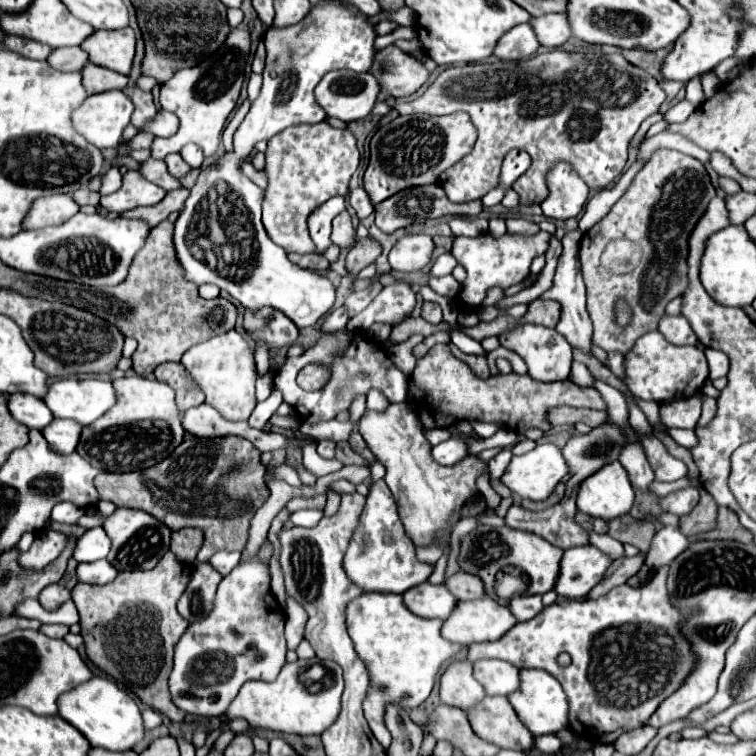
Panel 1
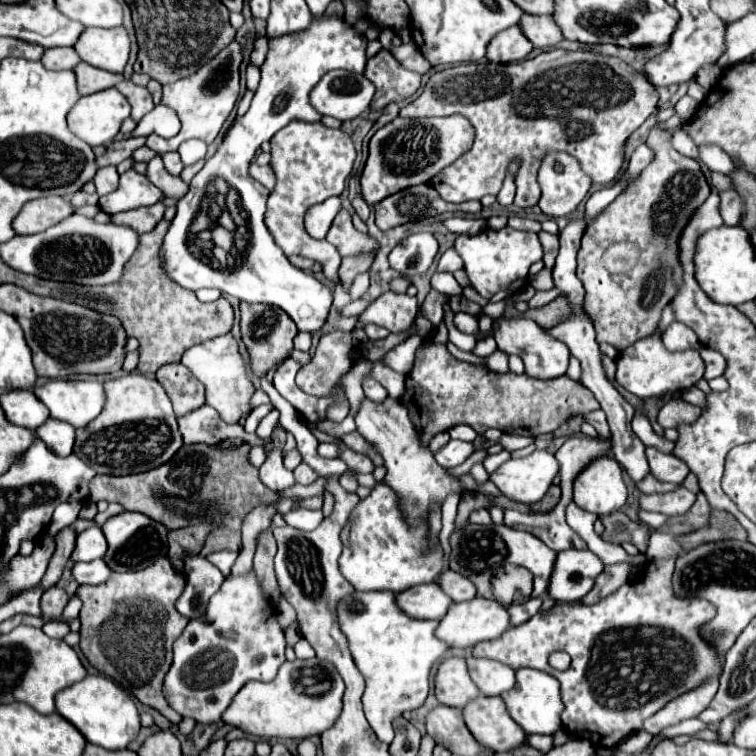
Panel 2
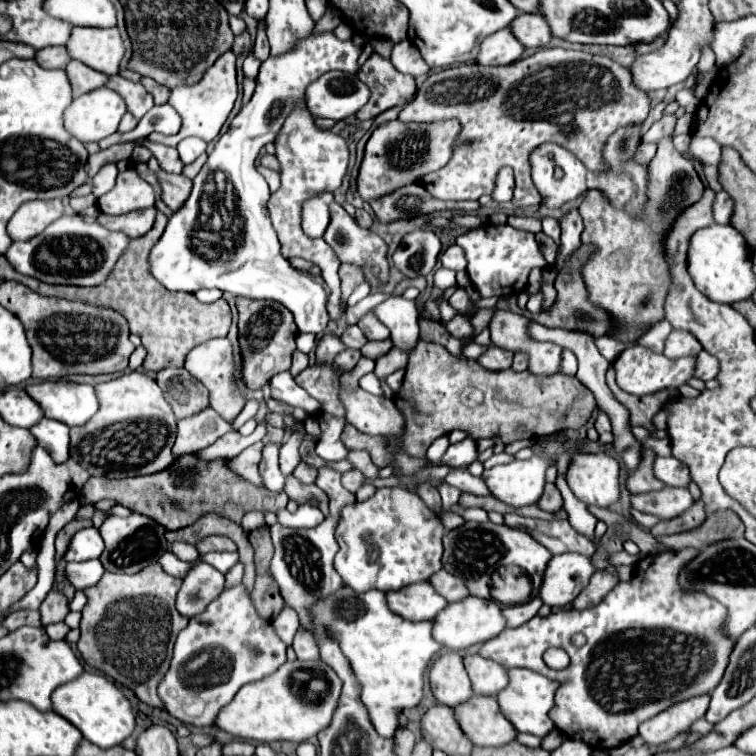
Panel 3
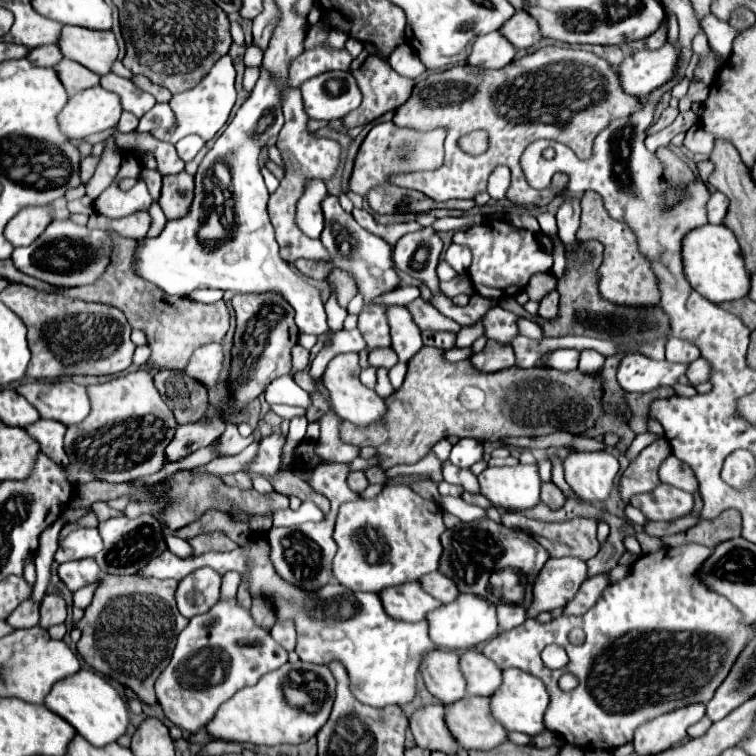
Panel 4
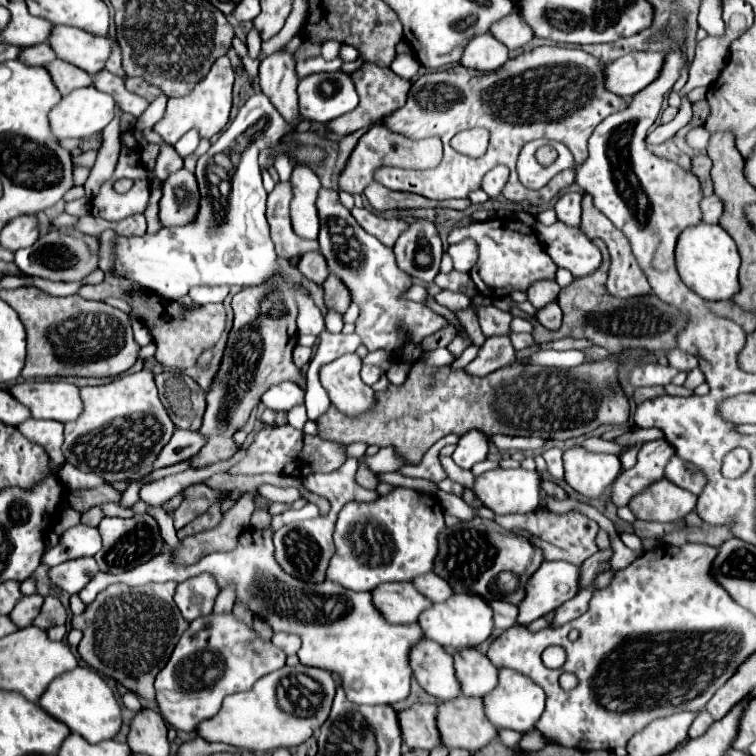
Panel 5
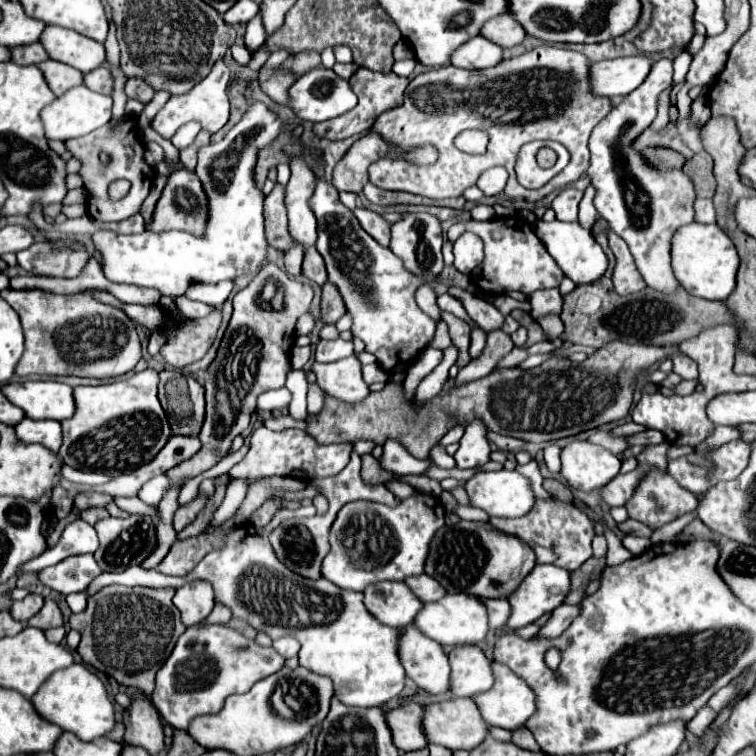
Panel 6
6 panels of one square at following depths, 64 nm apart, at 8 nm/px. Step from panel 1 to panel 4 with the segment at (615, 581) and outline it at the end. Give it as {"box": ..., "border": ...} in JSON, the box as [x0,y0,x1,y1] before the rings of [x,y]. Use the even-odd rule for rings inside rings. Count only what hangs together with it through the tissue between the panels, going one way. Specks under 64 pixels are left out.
{"box":[564,574,608,616],"border":[[[598,574],[594,578],[588,578],[580,586],[580,590],[576,592],[576,596],[566,604],[564,616],[580,616],[580,614],[586,614],[594,606],[594,600],[600,598],[600,594],[602,594],[602,590],[606,586],[608,586],[606,574]]]}

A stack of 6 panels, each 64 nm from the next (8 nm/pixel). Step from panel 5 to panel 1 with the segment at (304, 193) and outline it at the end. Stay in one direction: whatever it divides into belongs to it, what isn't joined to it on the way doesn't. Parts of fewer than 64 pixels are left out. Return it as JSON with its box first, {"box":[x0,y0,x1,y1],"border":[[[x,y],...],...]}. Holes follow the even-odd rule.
{"box":[308,196,344,252],"border":[[[336,196],[336,198],[330,198],[328,202],[324,202],[322,206],[318,206],[318,210],[314,210],[310,214],[308,230],[310,230],[310,236],[312,236],[312,240],[320,252],[332,244],[330,242],[330,222],[342,210],[344,210],[344,198]]]}

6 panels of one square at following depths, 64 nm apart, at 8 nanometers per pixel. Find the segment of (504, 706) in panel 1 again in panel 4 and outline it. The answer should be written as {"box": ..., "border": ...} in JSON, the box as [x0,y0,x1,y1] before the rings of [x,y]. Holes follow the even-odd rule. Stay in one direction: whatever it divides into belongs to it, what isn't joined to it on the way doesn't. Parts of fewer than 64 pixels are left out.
{"box":[444,696,506,750],"border":[[[466,696],[444,708],[452,738],[466,750],[492,750],[506,742],[506,730],[494,722],[488,698]]]}

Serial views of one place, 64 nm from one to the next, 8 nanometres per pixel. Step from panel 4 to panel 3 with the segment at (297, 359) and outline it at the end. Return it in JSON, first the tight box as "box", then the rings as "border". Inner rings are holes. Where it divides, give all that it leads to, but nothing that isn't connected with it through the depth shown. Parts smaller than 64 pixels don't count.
{"box":[290,350,308,376],"border":[[[296,350],[296,352],[292,354],[292,368],[290,368],[290,374],[296,376],[296,374],[300,374],[304,368],[308,368],[308,354]]]}

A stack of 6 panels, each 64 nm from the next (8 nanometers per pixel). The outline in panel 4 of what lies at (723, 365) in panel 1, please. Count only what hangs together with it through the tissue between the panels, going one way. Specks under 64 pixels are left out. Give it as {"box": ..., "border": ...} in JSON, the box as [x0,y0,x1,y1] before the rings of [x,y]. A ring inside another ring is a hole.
{"box":[686,358,710,386],"border":[[[698,358],[698,362],[692,362],[688,366],[686,376],[688,376],[690,386],[698,386],[698,384],[702,384],[702,382],[708,380],[708,376],[710,376],[710,364],[704,358]]]}

